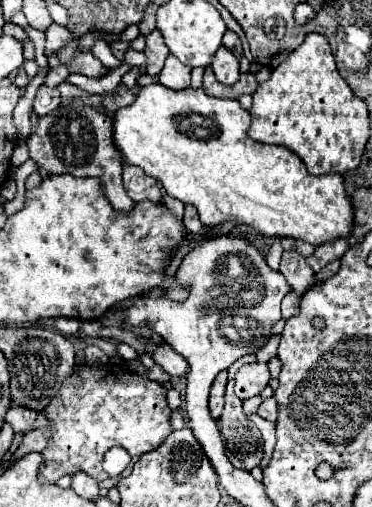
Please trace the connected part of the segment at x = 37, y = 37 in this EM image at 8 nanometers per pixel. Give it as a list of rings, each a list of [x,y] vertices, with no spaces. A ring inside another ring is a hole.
[[[29,25],[25,28],[25,31],[34,44],[35,60],[37,61],[39,68],[44,68],[47,65],[47,62],[45,62],[47,59],[44,55],[45,32],[38,31]]]

